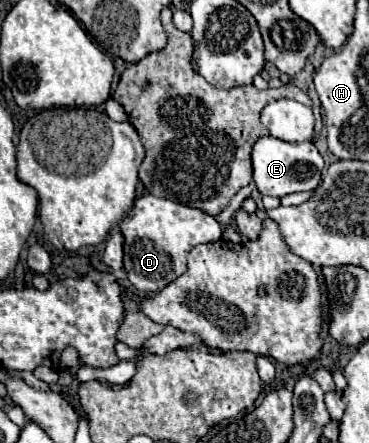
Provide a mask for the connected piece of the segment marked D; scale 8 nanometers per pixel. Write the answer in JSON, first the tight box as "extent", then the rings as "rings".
{"extent":[121,195,221,295],"rings":[[[143,195],[135,201],[131,213],[121,223],[121,231],[125,235],[127,279],[143,295],[161,291],[183,275],[187,271],[187,253],[195,245],[221,239],[221,225],[213,215],[155,195]]]}

